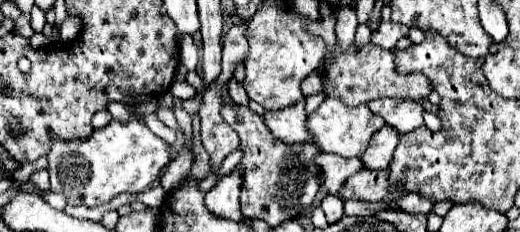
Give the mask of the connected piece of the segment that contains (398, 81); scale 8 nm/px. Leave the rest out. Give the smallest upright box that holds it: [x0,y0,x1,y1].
[321,42,433,104]

